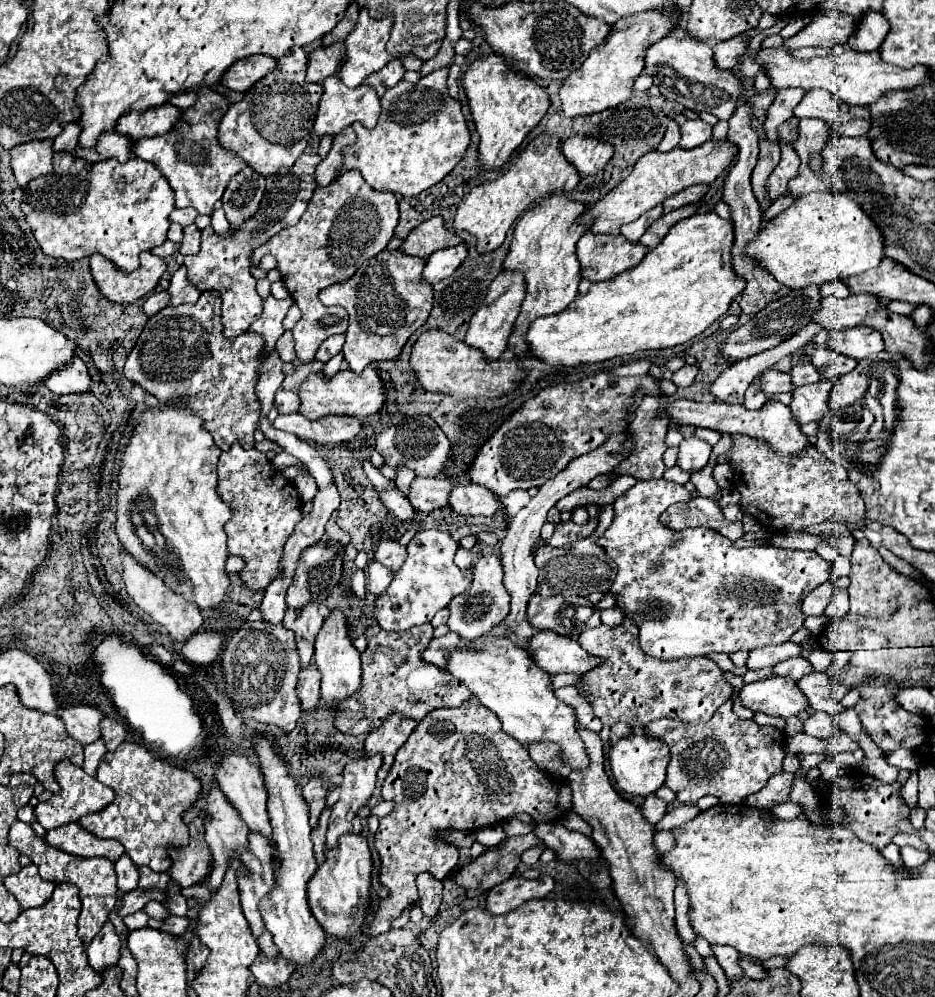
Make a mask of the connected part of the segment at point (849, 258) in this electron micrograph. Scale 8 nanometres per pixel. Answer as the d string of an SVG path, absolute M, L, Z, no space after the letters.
M817 191L797 197L795 203L769 221L757 239L747 245L747 255L767 267L773 277L791 287L803 289L809 283L823 285L833 279L847 279L873 269L883 259L883 233L871 215L847 195Z

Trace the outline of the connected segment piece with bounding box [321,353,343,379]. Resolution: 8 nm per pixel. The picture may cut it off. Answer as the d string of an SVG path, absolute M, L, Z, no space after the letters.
M337 353L335 357L331 357L325 365L323 365L323 375L327 377L327 379L331 379L333 375L337 375L337 371L341 371L341 363L343 363L343 355L341 353Z

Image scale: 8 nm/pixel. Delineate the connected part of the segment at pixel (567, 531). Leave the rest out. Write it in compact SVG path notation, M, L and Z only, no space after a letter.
M595 517L595 519L589 519L587 525L575 525L573 521L569 521L569 523L559 523L559 525L555 527L553 537L547 539L545 543L549 543L551 547L563 547L563 545L567 545L567 543L573 543L573 541L579 541L579 539L591 535L595 527L597 527L597 517Z

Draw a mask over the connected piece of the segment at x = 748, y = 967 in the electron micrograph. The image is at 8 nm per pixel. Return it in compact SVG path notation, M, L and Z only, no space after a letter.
M741 959L741 967L743 967L743 971L745 971L745 975L747 975L749 979L761 981L761 979L767 979L767 977L769 977L769 973L767 973L759 963L755 963L755 961L751 961L751 959Z

